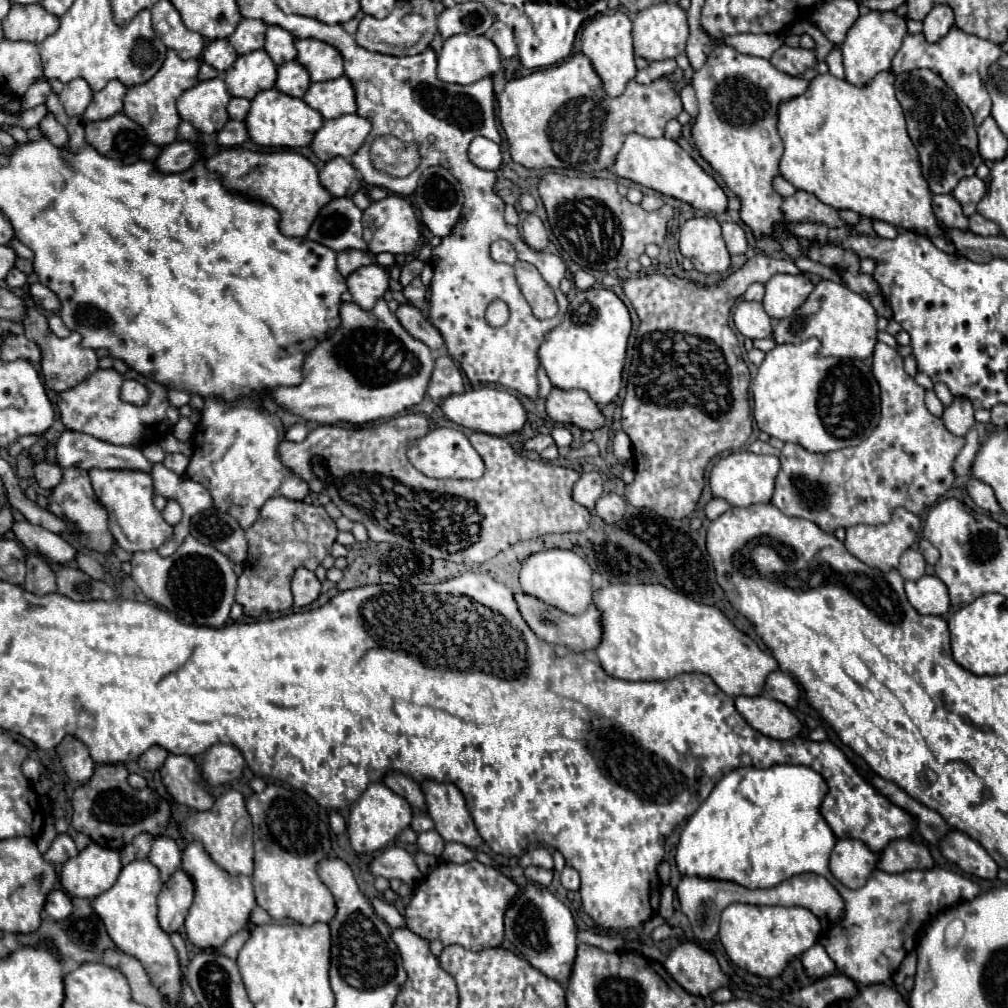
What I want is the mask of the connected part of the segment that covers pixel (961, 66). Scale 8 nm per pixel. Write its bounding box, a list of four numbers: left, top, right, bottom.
[891,25,1001,127]

